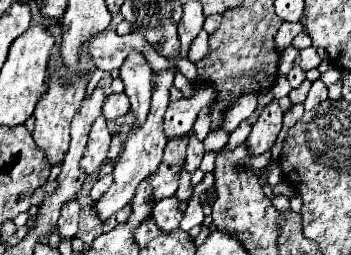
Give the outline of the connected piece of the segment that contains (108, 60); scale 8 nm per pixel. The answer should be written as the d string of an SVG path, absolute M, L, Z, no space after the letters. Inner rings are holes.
M109 30L109 32L95 36L89 42L89 54L91 54L91 58L99 70L111 72L111 70L121 68L121 64L125 62L125 58L129 56L131 50L143 54L147 46L151 46L151 44L145 42L135 32L131 32L127 36L119 36L117 32Z

